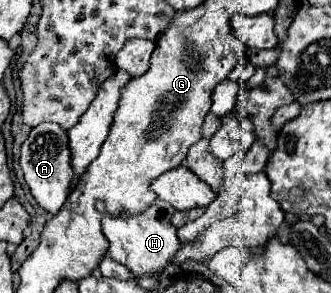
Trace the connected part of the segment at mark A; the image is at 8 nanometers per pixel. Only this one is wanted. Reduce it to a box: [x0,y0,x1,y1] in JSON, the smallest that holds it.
[20,121,74,215]

